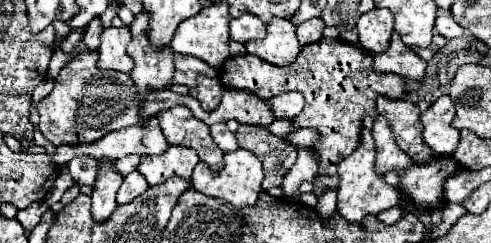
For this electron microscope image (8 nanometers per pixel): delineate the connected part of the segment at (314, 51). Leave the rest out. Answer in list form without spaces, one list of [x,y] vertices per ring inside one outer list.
[[[320,40],[316,44],[304,46],[290,66],[274,66],[250,54],[232,56],[222,64],[218,78],[226,88],[250,90],[260,98],[270,98],[288,90],[298,90],[304,94],[306,104],[300,116],[296,116],[294,124],[300,128],[312,126],[320,132],[320,142],[314,146],[314,150],[320,156],[320,170],[314,186],[316,196],[320,194],[322,188],[338,186],[338,162],[350,156],[360,144],[364,116],[373,119],[378,116],[374,108],[376,96],[382,94],[388,98],[402,98],[408,90],[404,80],[398,78],[398,74],[374,72],[370,52],[362,48],[358,50],[356,46],[340,40]]]

